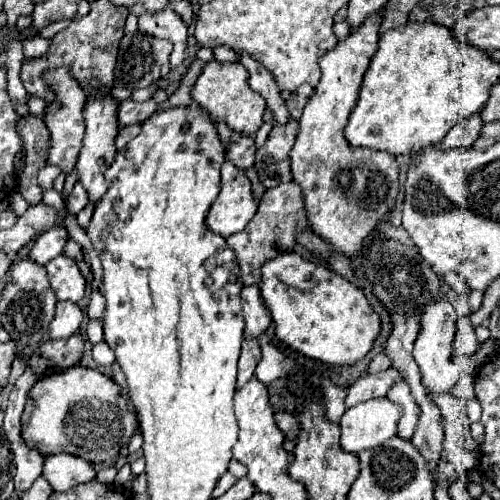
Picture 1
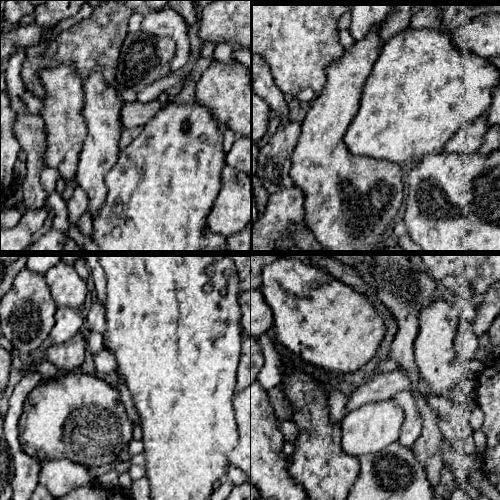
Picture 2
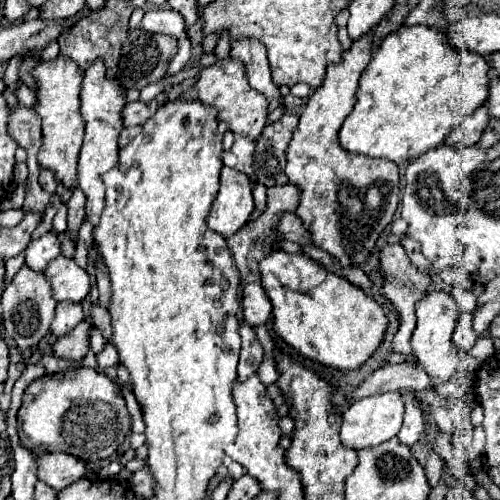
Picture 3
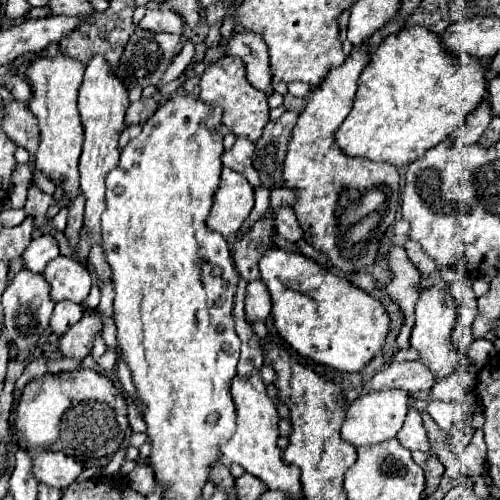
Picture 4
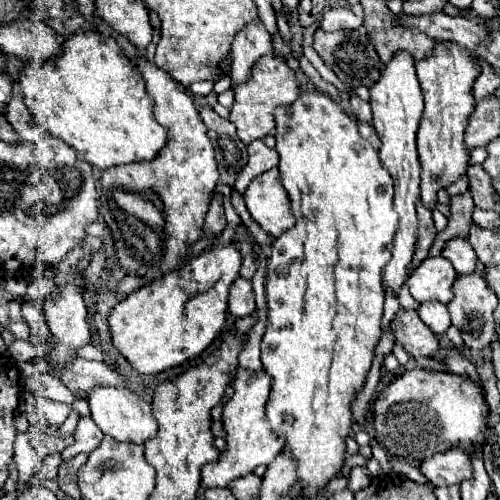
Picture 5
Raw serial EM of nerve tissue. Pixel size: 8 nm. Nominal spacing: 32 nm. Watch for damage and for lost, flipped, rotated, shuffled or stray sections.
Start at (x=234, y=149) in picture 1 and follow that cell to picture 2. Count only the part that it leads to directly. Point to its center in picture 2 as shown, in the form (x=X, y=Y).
(x=241, y=156)

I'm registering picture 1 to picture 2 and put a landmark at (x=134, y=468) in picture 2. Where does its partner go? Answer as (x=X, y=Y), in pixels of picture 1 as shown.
(x=135, y=462)

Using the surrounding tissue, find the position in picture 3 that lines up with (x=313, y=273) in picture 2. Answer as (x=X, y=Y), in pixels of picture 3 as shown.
(x=312, y=268)

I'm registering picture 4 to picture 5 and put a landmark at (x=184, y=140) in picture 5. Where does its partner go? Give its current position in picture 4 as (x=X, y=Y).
(x=315, y=140)

